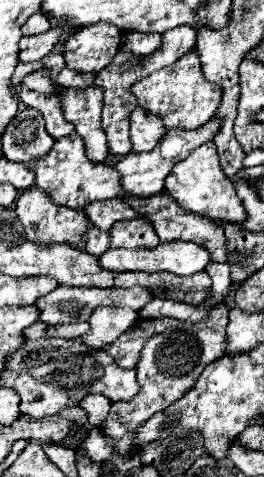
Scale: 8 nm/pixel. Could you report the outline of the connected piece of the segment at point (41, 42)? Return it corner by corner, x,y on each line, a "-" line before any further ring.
56,26
38,36
24,36
20,40
20,62
28,64
28,62
42,60
58,42
64,42
68,34
70,34
68,28

